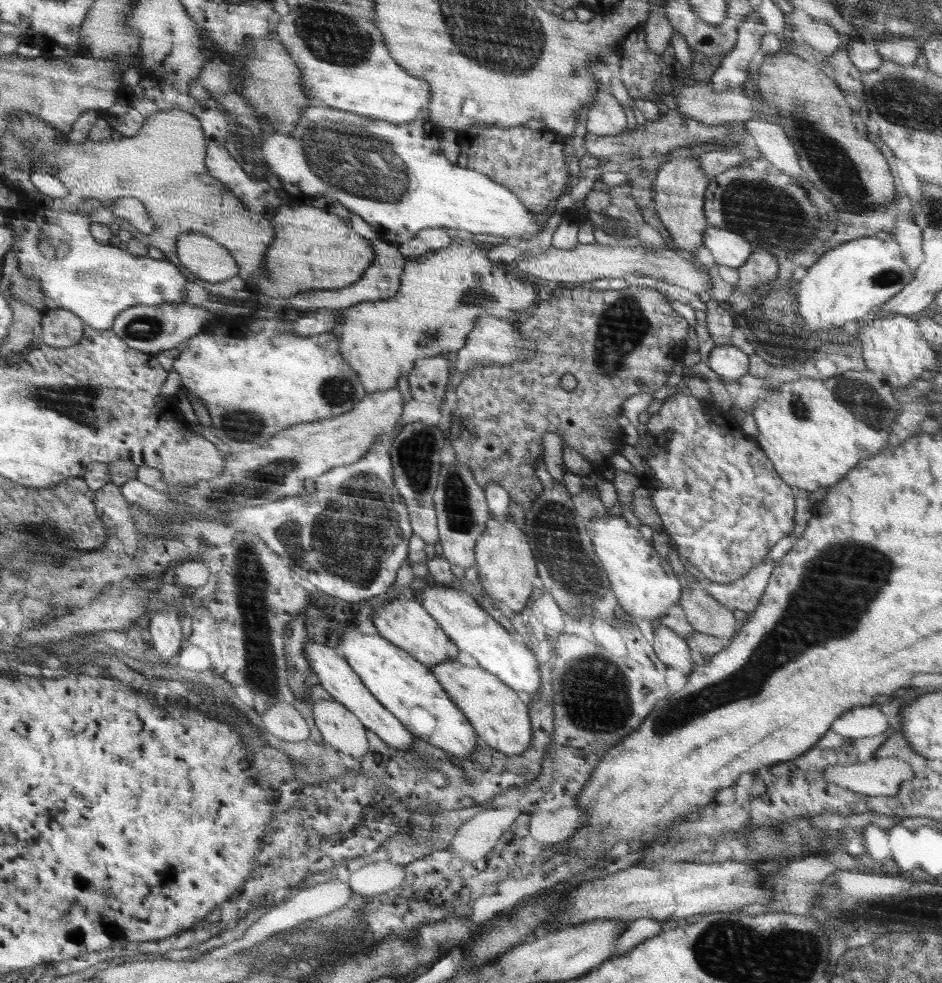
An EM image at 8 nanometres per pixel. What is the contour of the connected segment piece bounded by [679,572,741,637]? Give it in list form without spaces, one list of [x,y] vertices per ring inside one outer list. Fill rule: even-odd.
[[[686,572],[692,589],[684,589],[679,605],[683,608],[687,621],[697,632],[720,636],[732,636],[741,622],[723,603],[707,594],[698,580]]]

